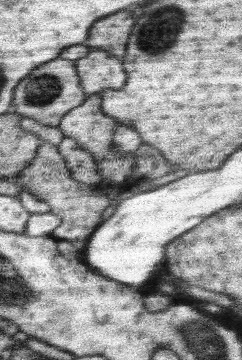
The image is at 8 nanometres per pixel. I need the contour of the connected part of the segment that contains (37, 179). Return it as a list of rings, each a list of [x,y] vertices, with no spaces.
[[[40,142],[36,157],[29,163],[20,175],[17,175],[16,184],[23,190],[44,200],[51,206],[52,214],[61,219],[61,224],[54,230],[52,237],[56,240],[69,240],[72,246],[78,250],[83,257],[86,243],[90,235],[102,222],[102,212],[111,204],[111,198],[99,190],[98,187],[86,185],[71,178],[71,171],[66,167],[64,157],[57,151],[56,146],[48,142]]]

